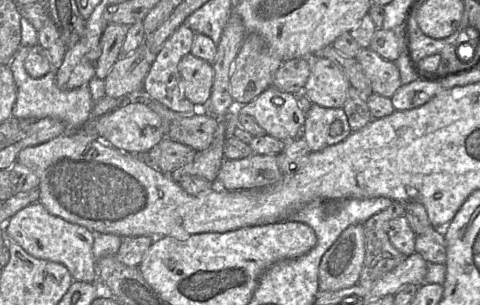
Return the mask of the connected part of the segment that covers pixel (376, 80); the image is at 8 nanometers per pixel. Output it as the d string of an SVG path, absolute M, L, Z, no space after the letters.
M360 48L354 58L361 64L373 93L391 98L402 85L396 63L384 59L372 49Z

